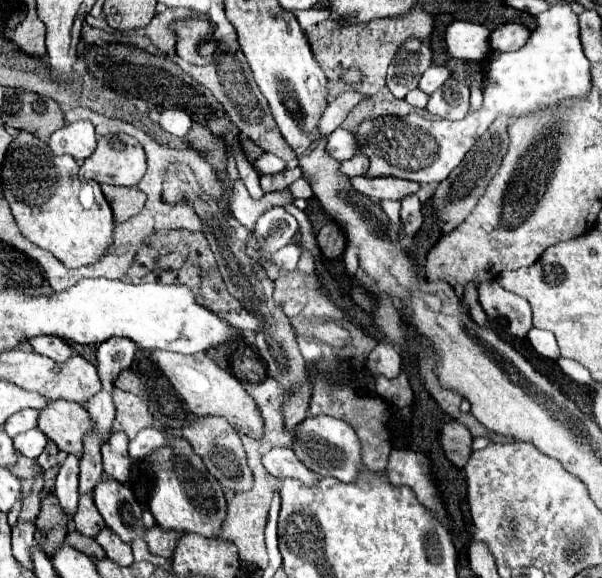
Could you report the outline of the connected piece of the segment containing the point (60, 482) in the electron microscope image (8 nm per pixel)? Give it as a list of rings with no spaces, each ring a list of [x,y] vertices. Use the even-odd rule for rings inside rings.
[[[69,454],[55,478],[55,496],[59,498],[61,506],[69,516],[73,516],[77,510],[77,500],[79,500],[77,486],[79,486],[79,458]]]

